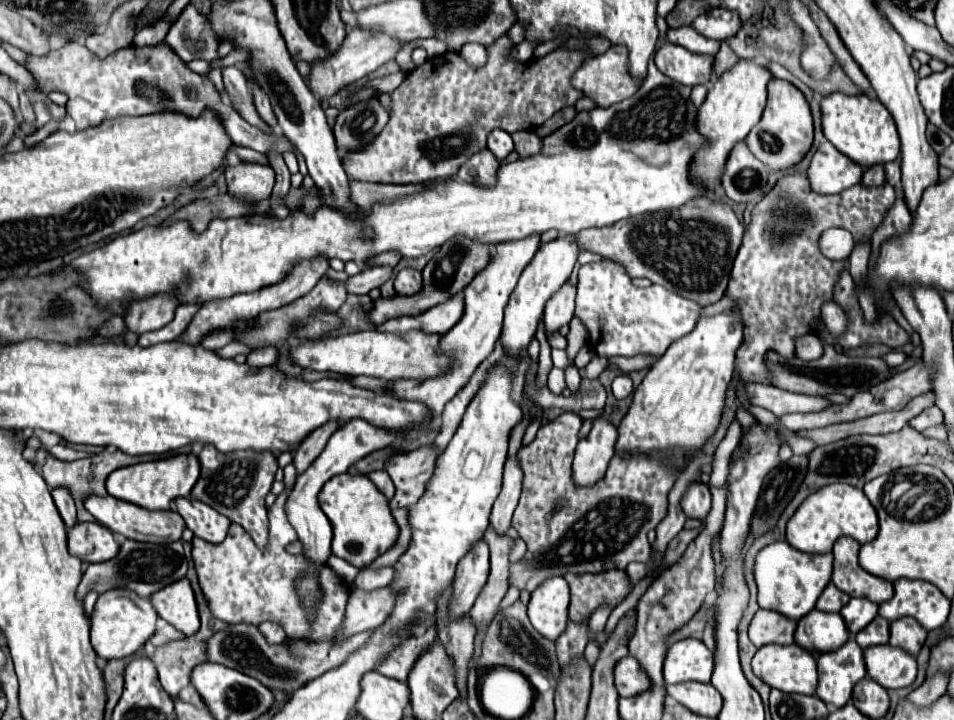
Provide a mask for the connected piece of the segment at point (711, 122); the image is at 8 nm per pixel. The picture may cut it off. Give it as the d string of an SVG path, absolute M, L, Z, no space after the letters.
M738 61L734 69L726 71L720 79L714 81L714 85L708 89L706 101L698 109L698 133L706 139L702 147L694 153L694 161L690 163L690 179L702 187L700 197L714 197L716 187L722 183L724 165L730 157L730 151L734 145L742 143L750 129L760 121L762 111L766 107L766 85L772 79L772 73L764 67L750 63L750 61Z

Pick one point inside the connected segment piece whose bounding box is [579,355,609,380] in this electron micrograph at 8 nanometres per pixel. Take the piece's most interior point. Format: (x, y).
(597, 365)

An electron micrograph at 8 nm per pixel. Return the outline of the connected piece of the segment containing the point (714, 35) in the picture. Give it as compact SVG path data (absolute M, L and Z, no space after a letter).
M718 7L718 9L710 9L710 11L702 13L700 17L696 17L692 27L708 39L722 41L726 37L732 37L734 31L738 31L740 19L738 19L738 15L734 15L734 11L726 11L726 9Z

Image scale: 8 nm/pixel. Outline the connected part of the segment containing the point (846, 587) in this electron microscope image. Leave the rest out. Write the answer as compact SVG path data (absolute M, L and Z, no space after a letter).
M840 537L834 543L834 573L832 583L850 597L866 597L874 603L882 603L892 597L892 583L870 575L858 565L860 543L852 537Z

